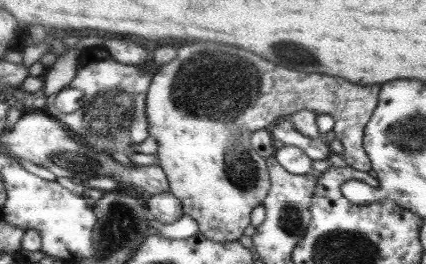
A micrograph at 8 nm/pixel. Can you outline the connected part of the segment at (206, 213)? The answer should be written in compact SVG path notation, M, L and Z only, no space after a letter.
M192 43L178 49L176 59L158 67L146 91L146 122L148 135L154 137L158 149L154 153L162 169L170 192L180 202L184 214L196 221L197 230L215 242L237 241L249 224L250 211L261 205L269 190L269 175L263 157L253 151L250 135L269 129L276 122L306 109L315 114L328 114L334 118L332 131L343 147L340 155L352 169L366 172L371 163L362 147L366 121L378 103L380 85L352 85L342 77L328 77L322 73L296 73L278 67L262 57L222 43Z

